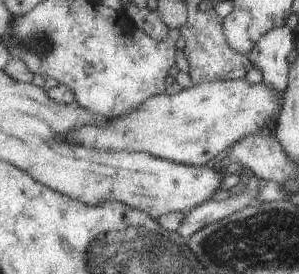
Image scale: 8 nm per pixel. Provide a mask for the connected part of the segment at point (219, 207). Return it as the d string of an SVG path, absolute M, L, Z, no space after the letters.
M254 174L242 192L230 195L224 200L206 201L192 209L179 226L178 232L190 240L194 234L209 224L218 222L250 205L255 206L256 198L260 194L260 182L259 177Z

